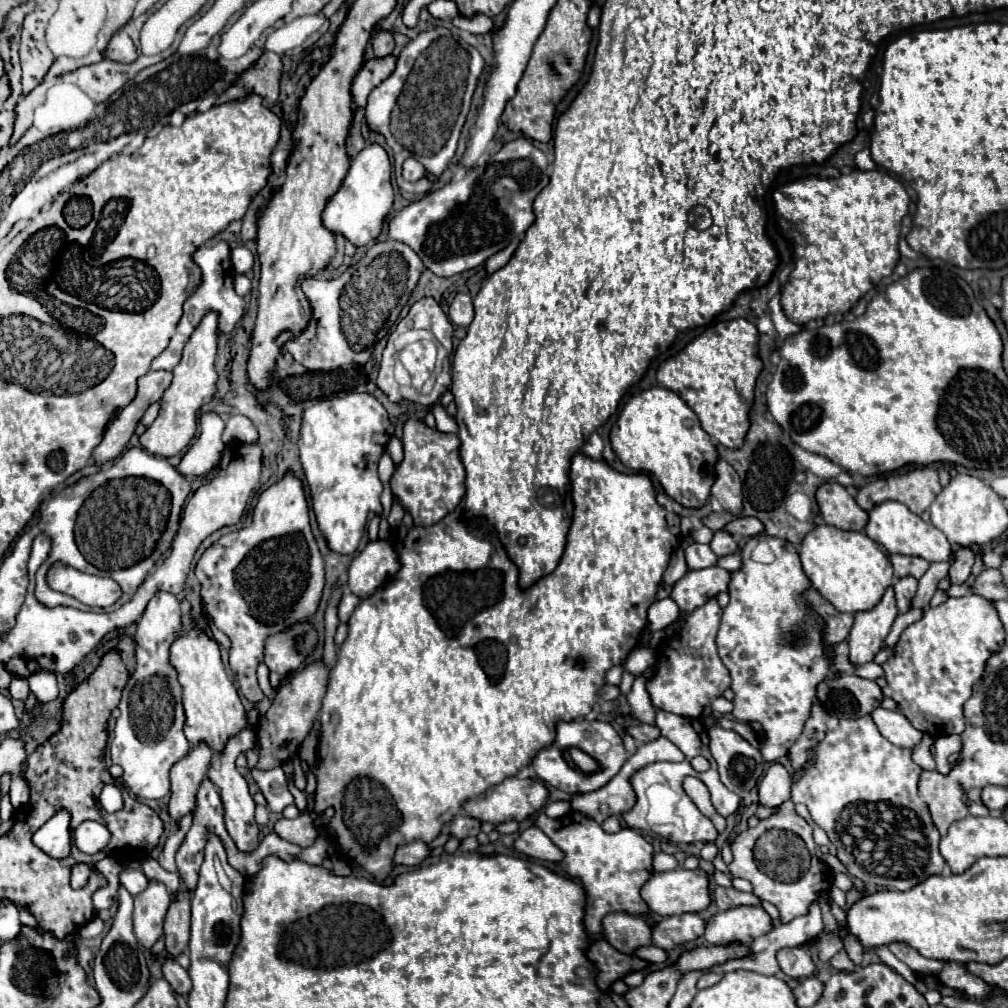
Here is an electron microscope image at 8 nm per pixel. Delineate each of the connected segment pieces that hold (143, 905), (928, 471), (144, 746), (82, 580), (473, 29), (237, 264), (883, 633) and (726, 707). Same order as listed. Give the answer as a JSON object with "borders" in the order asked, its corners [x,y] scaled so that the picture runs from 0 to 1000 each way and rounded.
{"borders":[[[[150,874],[140,888],[134,888],[134,904],[132,904],[132,918],[136,934],[150,941],[156,932],[162,928],[162,912],[170,898],[170,888],[166,880],[158,874]]],[[[910,463],[900,471],[870,473],[852,485],[848,497],[858,507],[864,507],[876,497],[892,497],[900,501],[908,511],[914,511],[922,505],[932,489],[934,481],[930,467],[924,463]]],[[[158,586],[146,600],[134,626],[134,666],[130,668],[122,689],[128,691],[126,701],[114,719],[114,733],[110,737],[110,755],[120,759],[122,777],[144,793],[160,793],[168,789],[168,763],[182,753],[189,739],[182,729],[184,705],[180,695],[180,680],[176,666],[168,658],[170,638],[184,630],[178,596],[174,590]]],[[[63,559],[51,561],[47,580],[59,588],[78,594],[88,602],[110,602],[120,592],[120,582],[112,574],[86,570]]],[[[453,15],[453,17],[449,19],[449,25],[455,27],[455,29],[459,29],[459,31],[465,31],[465,33],[469,33],[469,35],[487,33],[489,27],[491,27],[489,19],[485,19],[485,17],[481,17],[481,15],[471,15],[469,19],[461,19],[461,17]]],[[[233,245],[231,249],[229,249],[229,261],[231,261],[231,267],[233,267],[233,271],[237,271],[237,273],[241,273],[248,267],[250,267],[252,262],[252,254],[245,245]]],[[[882,582],[878,586],[870,602],[862,606],[852,606],[846,612],[848,616],[840,632],[842,656],[848,660],[856,660],[866,656],[866,652],[876,644],[876,636],[882,630],[884,620],[890,612],[886,584]]],[[[711,691],[711,693],[707,693],[707,695],[705,695],[705,701],[707,701],[707,705],[713,707],[713,709],[721,709],[721,707],[727,705],[727,697],[721,695],[719,691]]]]}

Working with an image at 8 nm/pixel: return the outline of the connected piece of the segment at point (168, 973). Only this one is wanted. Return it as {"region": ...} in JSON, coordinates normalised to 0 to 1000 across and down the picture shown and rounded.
{"region":[[[168,949],[162,951],[160,955],[162,955],[162,969],[168,973],[172,983],[182,987],[182,989],[186,989],[188,983],[189,983],[189,971],[188,971],[186,963],[178,955],[168,951]]]}

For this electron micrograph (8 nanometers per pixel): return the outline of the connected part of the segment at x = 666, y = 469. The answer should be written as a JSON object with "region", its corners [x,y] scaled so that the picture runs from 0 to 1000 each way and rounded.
{"region":[[[648,384],[628,392],[606,426],[606,441],[618,461],[650,471],[660,489],[674,501],[693,505],[701,499],[709,479],[709,461],[713,451],[691,412],[668,388]]]}

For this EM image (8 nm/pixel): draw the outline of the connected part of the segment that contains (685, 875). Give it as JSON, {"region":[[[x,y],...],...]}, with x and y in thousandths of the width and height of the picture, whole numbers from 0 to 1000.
{"region":[[[670,862],[660,866],[648,866],[648,872],[644,872],[644,876],[640,876],[640,880],[636,882],[636,890],[648,906],[658,910],[676,908],[676,906],[693,906],[699,904],[705,896],[703,870],[697,862],[688,862],[688,864]]]}

